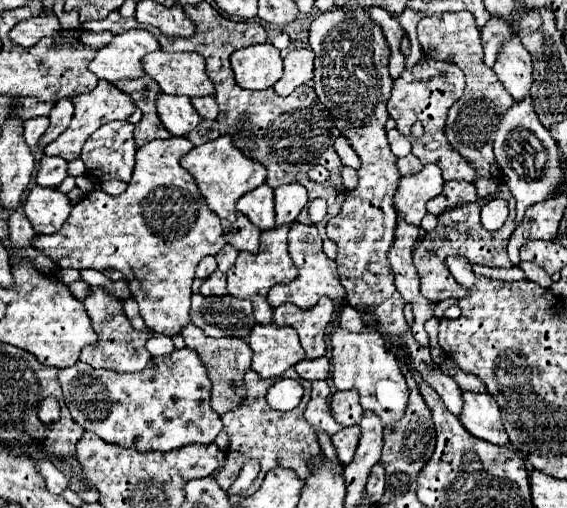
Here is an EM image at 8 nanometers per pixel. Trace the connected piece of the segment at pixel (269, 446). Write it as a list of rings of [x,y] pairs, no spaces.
[[[247,370],[245,378],[243,378],[243,386],[247,386],[247,398],[243,398],[243,402],[235,410],[221,414],[223,430],[229,434],[229,454],[227,454],[225,466],[215,470],[215,474],[211,474],[211,476],[219,482],[219,486],[223,490],[229,490],[233,480],[239,476],[241,466],[251,458],[259,460],[261,472],[259,472],[255,484],[249,488],[249,492],[255,492],[259,482],[263,480],[263,476],[273,468],[291,468],[297,472],[299,478],[305,480],[307,474],[311,474],[311,470],[313,470],[313,460],[323,458],[323,450],[319,446],[315,430],[303,420],[303,410],[309,402],[311,382],[307,382],[303,378],[299,378],[299,382],[305,388],[305,396],[303,396],[301,404],[295,410],[291,410],[291,414],[285,414],[285,412],[271,410],[269,404],[265,402],[265,394],[271,388],[271,384],[275,384],[275,380],[263,380],[253,370]]]

